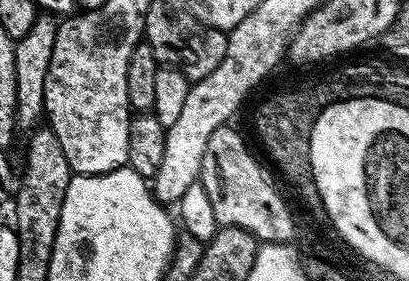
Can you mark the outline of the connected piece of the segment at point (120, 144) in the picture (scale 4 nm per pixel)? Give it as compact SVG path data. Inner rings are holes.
M83 16L73 19L74 30L57 29L54 36L54 52L50 56L50 68L46 72L46 92L44 93L44 114L47 125L58 136L58 144L62 144L62 152L70 164L73 174L85 174L87 170L100 170L103 174L114 172L121 162L128 164L128 140L132 118L128 114L128 82L130 83L130 67L132 51L124 38L112 37L112 22L92 22Z

